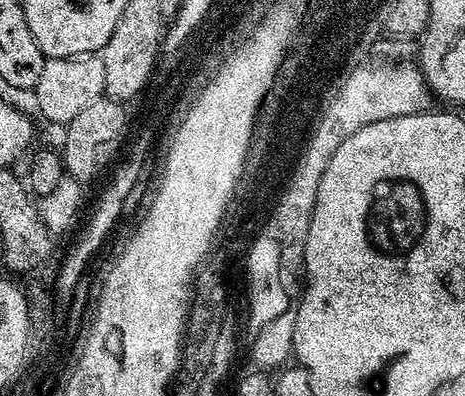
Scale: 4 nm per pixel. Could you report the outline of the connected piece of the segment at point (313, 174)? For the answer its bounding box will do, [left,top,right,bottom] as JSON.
[266,61,432,277]

